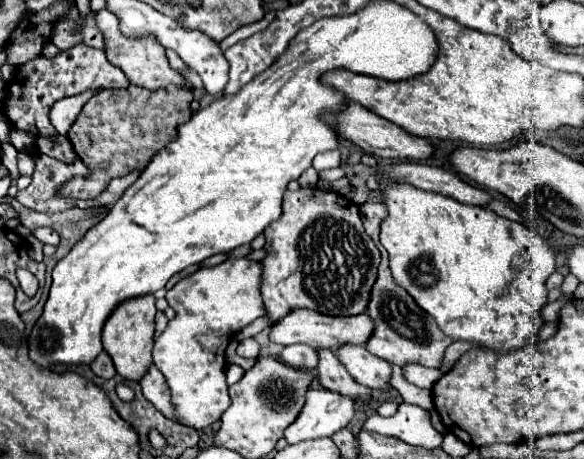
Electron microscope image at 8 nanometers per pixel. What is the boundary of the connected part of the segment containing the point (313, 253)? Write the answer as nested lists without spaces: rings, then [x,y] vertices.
[[[302,187],[298,191],[286,191],[282,215],[264,229],[264,237],[266,257],[260,261],[260,293],[270,323],[296,307],[326,315],[358,315],[366,311],[366,299],[370,299],[380,265],[380,251],[364,231],[358,205],[350,199],[328,189]]]

